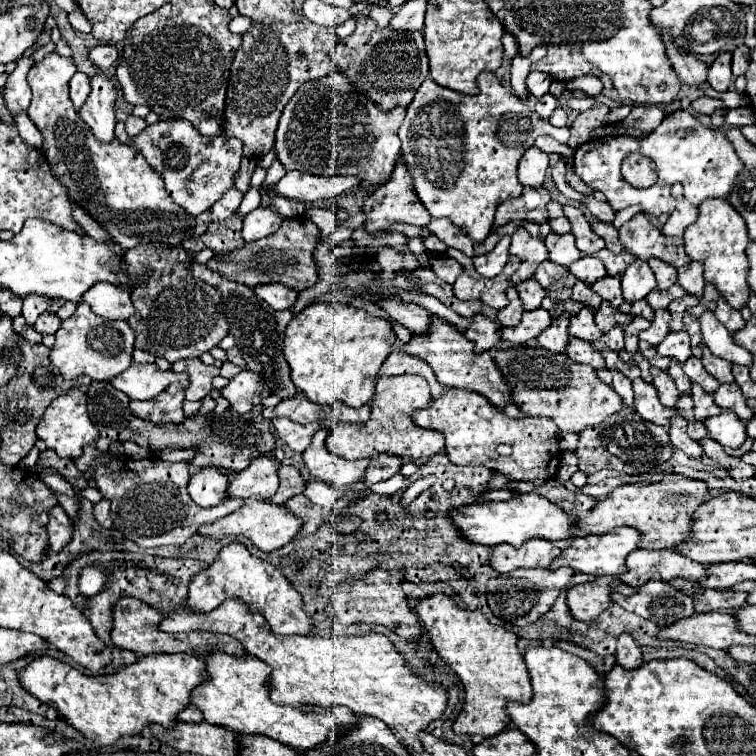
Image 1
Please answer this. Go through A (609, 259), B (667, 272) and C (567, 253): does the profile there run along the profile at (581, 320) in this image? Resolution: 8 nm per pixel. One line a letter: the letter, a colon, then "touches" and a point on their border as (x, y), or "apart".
A: apart
B: apart
C: apart

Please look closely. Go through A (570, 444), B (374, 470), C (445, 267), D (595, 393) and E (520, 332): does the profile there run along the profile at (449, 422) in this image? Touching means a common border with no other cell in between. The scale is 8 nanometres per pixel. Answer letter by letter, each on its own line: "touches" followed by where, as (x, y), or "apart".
A: touches (558, 443)
B: apart
C: apart
D: touches (546, 417)
E: apart

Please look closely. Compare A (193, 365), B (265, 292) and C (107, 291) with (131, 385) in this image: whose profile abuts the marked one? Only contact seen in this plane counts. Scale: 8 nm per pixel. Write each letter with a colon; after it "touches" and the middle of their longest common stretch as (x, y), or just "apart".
A: touches (181, 372)
B: apart
C: apart

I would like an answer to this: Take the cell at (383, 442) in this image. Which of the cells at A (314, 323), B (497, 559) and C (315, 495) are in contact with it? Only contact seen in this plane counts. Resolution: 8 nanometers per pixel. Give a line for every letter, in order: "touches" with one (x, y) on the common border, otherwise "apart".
A: touches (374, 391)
B: apart
C: apart

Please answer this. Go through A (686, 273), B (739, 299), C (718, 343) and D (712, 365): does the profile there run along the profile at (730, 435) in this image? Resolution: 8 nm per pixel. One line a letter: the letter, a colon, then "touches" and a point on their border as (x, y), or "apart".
A: apart
B: apart
C: apart
D: apart

